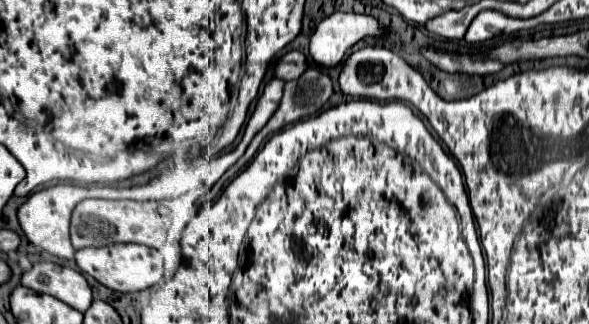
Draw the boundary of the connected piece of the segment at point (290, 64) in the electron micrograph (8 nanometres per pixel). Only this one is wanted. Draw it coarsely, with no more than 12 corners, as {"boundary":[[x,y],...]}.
{"boundary":[[288,51],[274,65],[274,75],[292,81],[308,67],[300,51]]}

